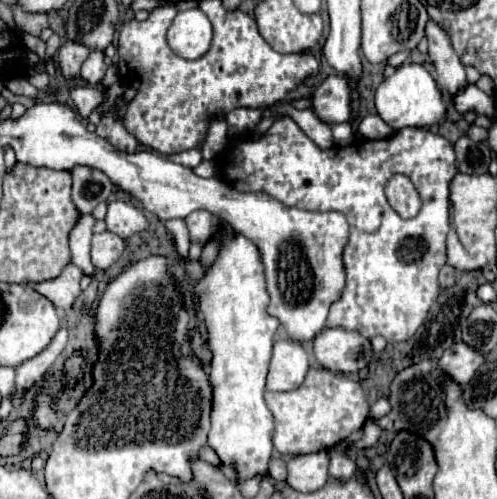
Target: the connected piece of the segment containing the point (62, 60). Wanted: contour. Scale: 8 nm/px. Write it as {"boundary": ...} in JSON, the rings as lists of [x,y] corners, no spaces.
{"boundary":[[[63,42],[57,52],[57,58],[55,58],[61,76],[67,80],[77,78],[81,64],[83,64],[83,60],[87,60],[87,56],[89,56],[87,46],[77,44],[77,42]]]}

